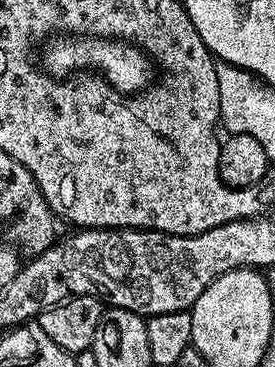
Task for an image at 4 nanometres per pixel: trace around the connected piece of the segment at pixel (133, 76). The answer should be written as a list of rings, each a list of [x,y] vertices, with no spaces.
[[[58,34],[45,45],[45,48],[46,53],[43,54],[42,60],[40,59],[40,64],[55,78],[66,78],[71,74],[89,70],[123,94],[137,94],[151,87],[155,79],[155,69],[150,57],[135,44],[127,44],[124,40],[108,40],[85,34]]]

